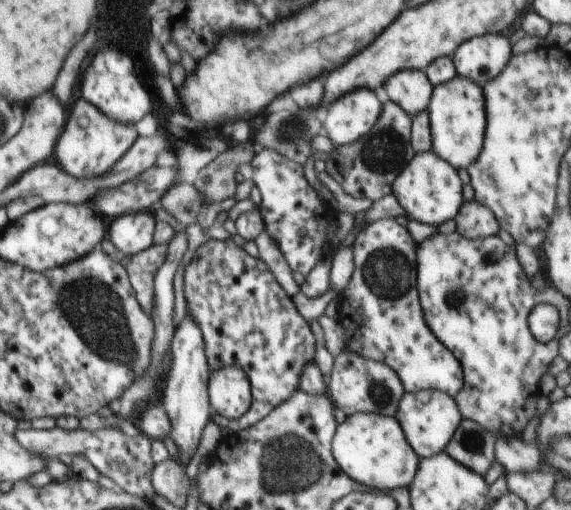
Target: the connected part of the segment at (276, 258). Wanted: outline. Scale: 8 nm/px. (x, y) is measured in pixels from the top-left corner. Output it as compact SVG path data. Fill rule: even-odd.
M264 229L254 241L259 249L259 259L267 264L273 276L275 276L275 280L283 287L287 295L292 297L299 293L300 286L296 283L292 275L292 269L284 253L280 250L276 239L271 237Z

